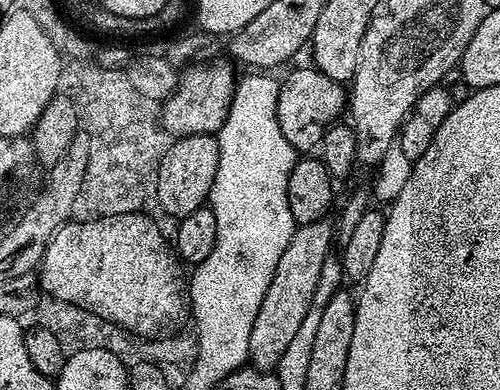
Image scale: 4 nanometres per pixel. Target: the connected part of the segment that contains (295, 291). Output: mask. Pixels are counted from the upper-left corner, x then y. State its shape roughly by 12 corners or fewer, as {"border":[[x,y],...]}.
{"border":[[330,219],[300,224],[249,333],[250,363],[278,369],[309,314]]}

